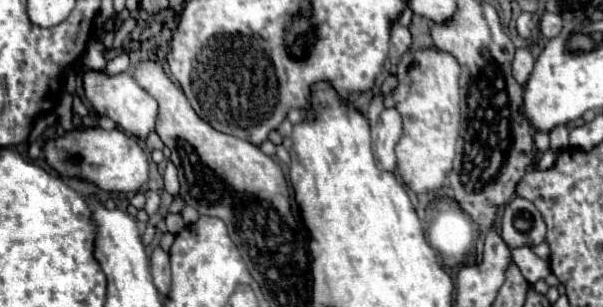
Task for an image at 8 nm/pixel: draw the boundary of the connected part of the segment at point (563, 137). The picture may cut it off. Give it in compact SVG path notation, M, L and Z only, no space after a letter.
M557 125L551 129L551 149L559 151L569 147L569 129L565 125Z

